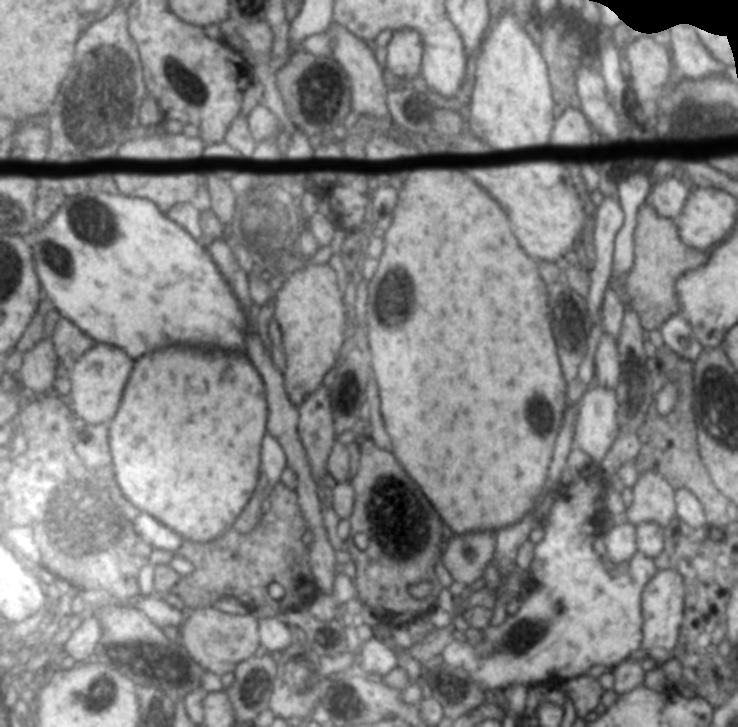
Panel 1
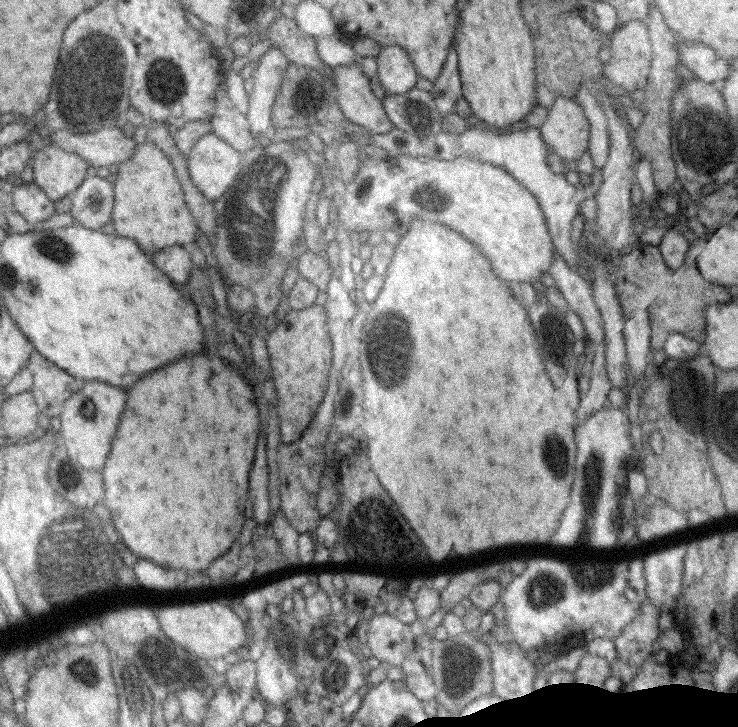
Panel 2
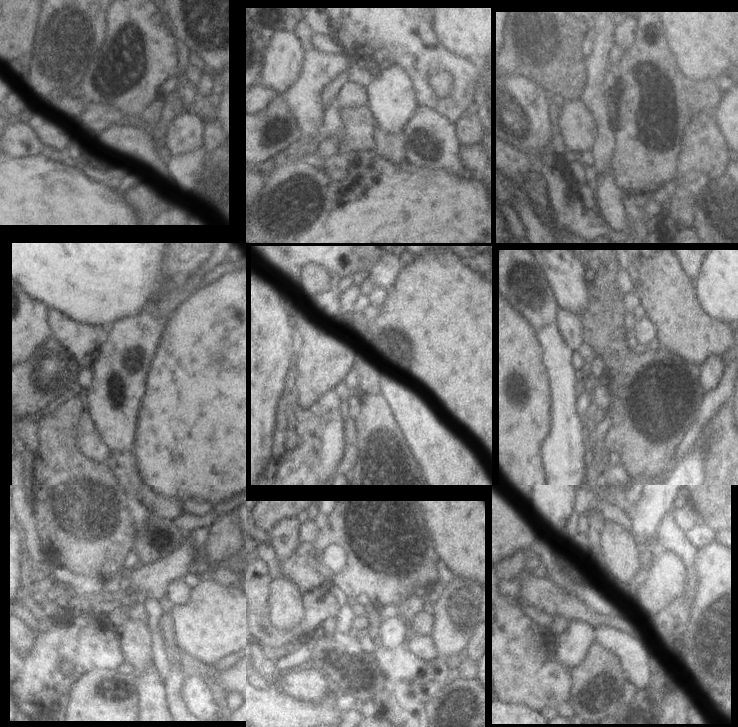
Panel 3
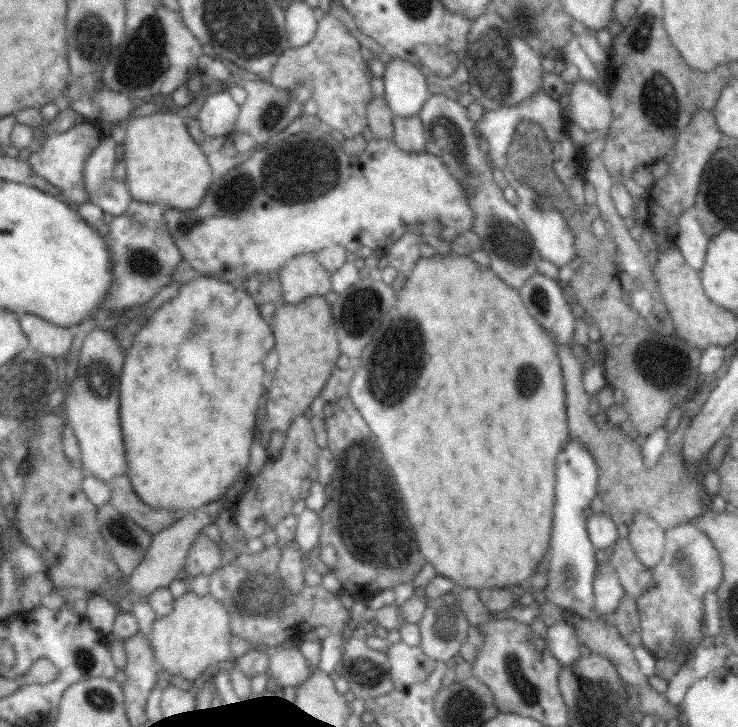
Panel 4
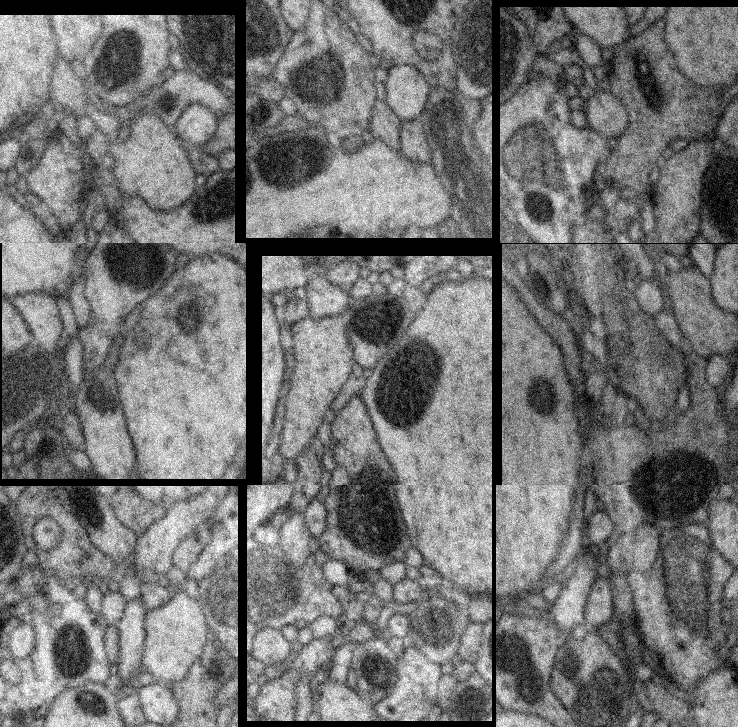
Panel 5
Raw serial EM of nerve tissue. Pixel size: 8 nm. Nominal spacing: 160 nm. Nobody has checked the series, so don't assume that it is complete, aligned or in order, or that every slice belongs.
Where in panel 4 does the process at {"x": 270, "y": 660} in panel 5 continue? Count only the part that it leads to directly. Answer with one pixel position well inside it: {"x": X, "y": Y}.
{"x": 290, "y": 669}

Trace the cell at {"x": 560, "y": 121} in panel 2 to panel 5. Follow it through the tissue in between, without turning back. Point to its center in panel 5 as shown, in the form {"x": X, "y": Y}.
{"x": 607, "y": 114}

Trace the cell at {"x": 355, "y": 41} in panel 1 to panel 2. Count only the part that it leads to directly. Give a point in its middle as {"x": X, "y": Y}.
{"x": 355, "y": 98}

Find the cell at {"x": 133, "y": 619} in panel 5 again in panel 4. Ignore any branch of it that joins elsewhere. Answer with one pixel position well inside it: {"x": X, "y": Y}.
{"x": 139, "y": 668}

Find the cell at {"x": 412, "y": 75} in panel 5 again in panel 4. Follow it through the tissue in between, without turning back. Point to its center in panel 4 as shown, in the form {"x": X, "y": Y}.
{"x": 406, "y": 90}

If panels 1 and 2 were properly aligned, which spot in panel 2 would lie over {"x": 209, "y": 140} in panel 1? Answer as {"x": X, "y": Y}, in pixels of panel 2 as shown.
{"x": 200, "y": 133}

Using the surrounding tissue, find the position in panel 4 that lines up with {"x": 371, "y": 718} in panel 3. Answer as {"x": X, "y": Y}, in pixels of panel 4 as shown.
{"x": 371, "y": 712}

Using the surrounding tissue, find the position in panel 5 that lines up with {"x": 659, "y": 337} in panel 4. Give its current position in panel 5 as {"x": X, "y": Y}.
{"x": 668, "y": 338}

